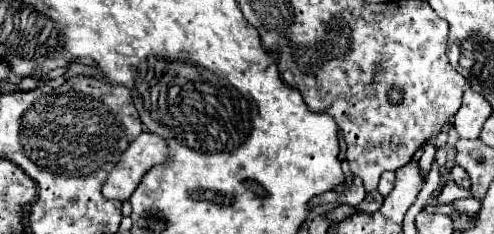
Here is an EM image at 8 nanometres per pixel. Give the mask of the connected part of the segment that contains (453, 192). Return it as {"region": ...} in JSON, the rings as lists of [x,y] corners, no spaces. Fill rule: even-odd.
{"region":[[[451,179],[446,183],[439,196],[436,198],[438,205],[447,204],[460,198],[471,197],[470,189],[459,187]]]}

